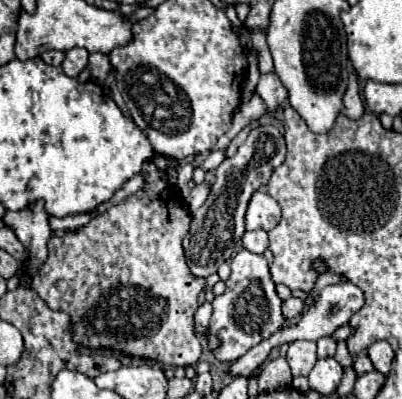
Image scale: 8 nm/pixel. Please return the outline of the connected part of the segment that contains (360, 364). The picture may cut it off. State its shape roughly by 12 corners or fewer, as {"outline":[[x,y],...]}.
{"outline":[[365,350],[353,362],[357,374],[373,370]]}

